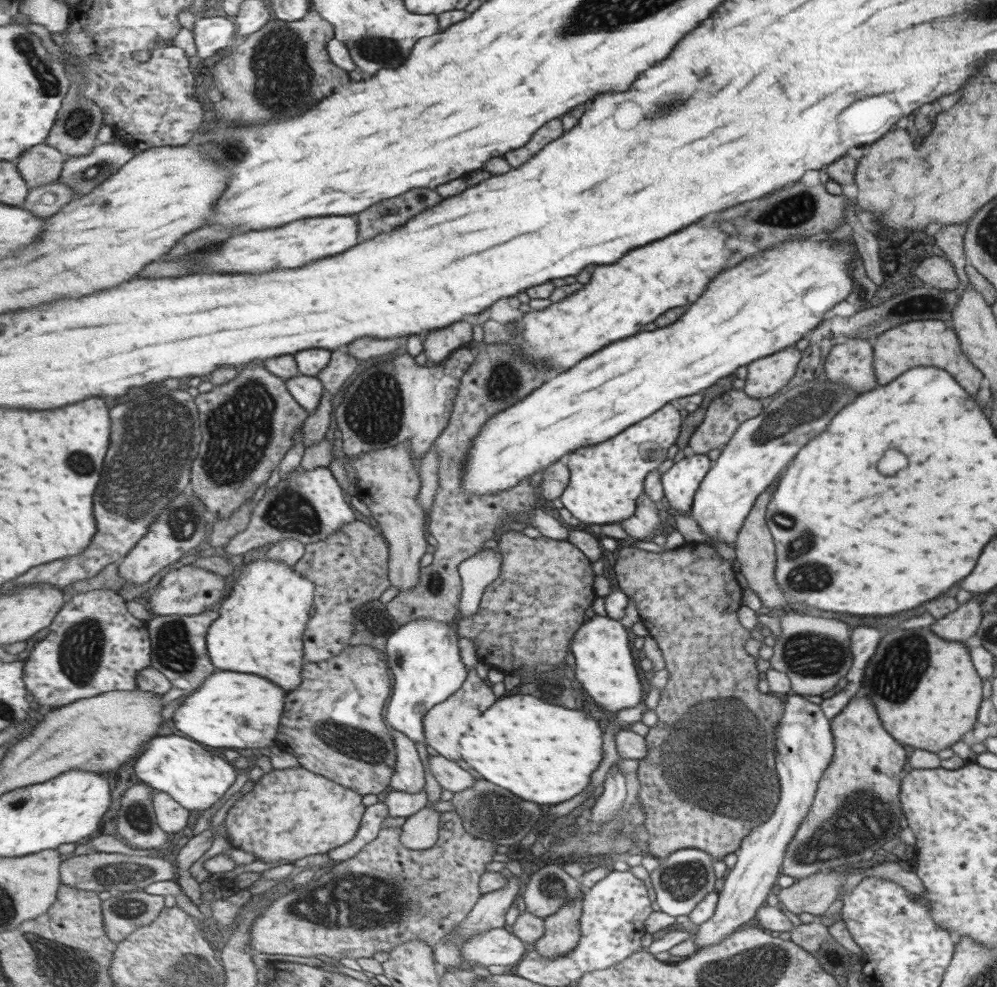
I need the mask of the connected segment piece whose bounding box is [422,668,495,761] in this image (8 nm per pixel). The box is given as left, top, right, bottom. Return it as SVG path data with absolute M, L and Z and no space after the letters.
M472 668L467 673L467 678L461 684L461 688L439 702L435 704L422 719L422 731L424 734L424 742L426 746L431 746L433 750L437 751L439 756L449 760L457 760L459 758L459 750L457 750L457 742L461 738L463 732L467 732L467 726L471 722L471 718L479 716L481 712L485 712L491 704L495 702L493 694L491 694L491 688L485 686L485 682L480 680Z

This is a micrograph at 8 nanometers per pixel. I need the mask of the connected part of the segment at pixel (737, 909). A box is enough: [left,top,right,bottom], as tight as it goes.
[693,694,834,949]

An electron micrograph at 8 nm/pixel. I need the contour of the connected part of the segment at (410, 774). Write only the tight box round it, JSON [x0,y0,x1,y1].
[390,729,424,794]

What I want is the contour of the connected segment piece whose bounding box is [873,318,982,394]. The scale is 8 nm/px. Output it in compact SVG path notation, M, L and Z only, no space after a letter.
M915 320L901 324L897 328L889 328L875 338L875 378L879 378L879 384L889 384L889 380L897 378L901 372L915 368L915 366L935 366L943 370L951 370L963 386L967 386L967 392L977 392L981 373L973 363L959 350L957 334L953 334L951 328L947 328L942 320Z

